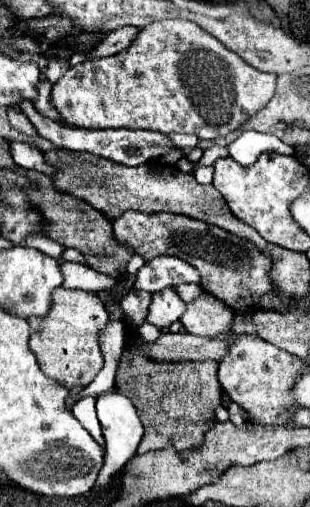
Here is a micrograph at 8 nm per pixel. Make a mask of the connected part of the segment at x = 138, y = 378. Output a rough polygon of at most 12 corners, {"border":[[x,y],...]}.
{"border":[[128,323],[116,387],[138,453],[202,443],[222,401],[216,361],[154,363]]}

